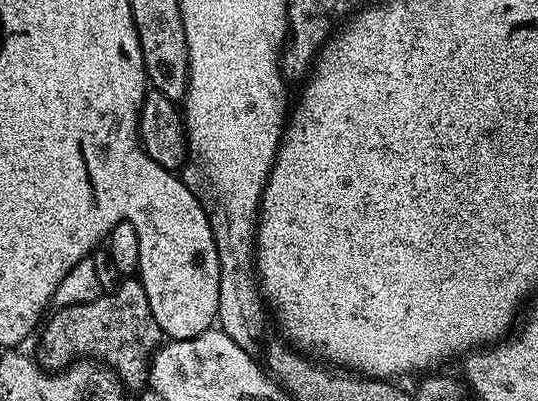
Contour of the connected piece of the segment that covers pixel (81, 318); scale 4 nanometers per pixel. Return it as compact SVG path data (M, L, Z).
M124 278L119 282L121 284L109 296L108 293L102 294L94 302L56 308L53 316L47 317L48 325L46 320L44 333L43 328L39 333L40 345L34 351L41 369L64 370L81 358L91 358L96 362L105 360L113 364L108 365L113 369L124 368L127 364L142 370L149 367L154 353L162 344L162 333L148 305L148 291L136 278Z

